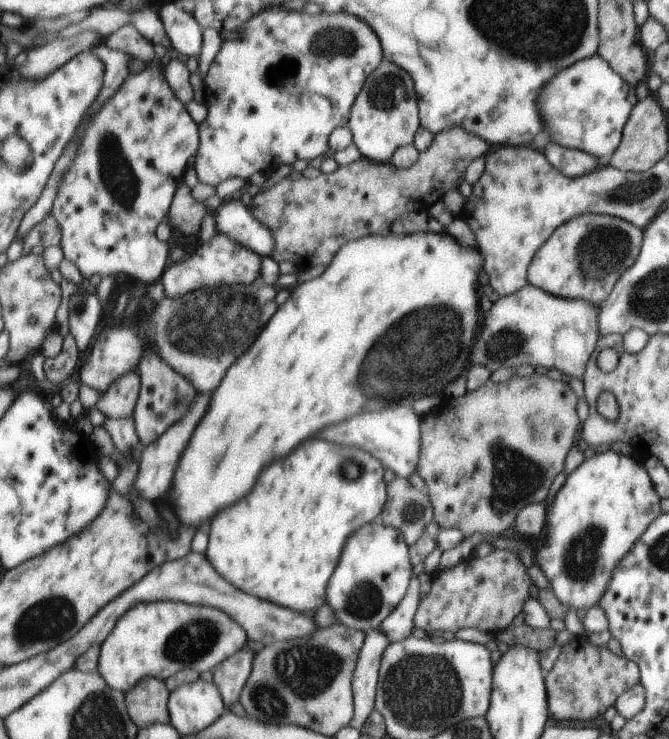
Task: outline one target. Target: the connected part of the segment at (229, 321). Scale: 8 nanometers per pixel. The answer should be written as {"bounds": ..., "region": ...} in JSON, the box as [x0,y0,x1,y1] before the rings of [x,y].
{"bounds":[80,282,276,393],"region":[[[256,282],[249,285],[220,285],[218,287],[202,288],[194,294],[182,298],[168,300],[162,298],[160,306],[152,312],[140,311],[136,318],[136,310],[126,312],[121,323],[113,330],[103,330],[94,341],[94,346],[88,354],[88,360],[80,369],[81,383],[87,384],[103,392],[110,388],[112,382],[122,378],[128,371],[137,371],[146,352],[156,351],[177,373],[188,380],[199,393],[214,392],[220,380],[226,374],[226,368],[234,364],[234,360],[248,350],[254,338],[260,334],[262,326],[272,318],[276,312],[276,286]]]}

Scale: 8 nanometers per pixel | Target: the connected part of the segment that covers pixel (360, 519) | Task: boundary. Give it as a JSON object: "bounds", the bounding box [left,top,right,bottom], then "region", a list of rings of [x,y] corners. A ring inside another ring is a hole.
{"bounds":[204,440,389,613],"region":[[[306,440],[284,456],[284,460],[276,460],[270,468],[260,472],[254,496],[250,492],[246,500],[238,500],[210,520],[204,555],[213,569],[238,590],[297,613],[315,611],[326,603],[327,584],[338,564],[345,540],[363,524],[378,520],[383,511],[389,495],[389,486],[384,483],[385,469],[371,452],[361,448]]]}

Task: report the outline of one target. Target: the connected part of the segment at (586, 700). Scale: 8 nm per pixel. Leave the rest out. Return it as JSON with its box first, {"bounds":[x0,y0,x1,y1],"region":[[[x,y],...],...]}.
{"bounds":[545,637,640,720],"region":[[[586,637],[567,643],[553,668],[545,672],[547,701],[553,718],[558,720],[592,720],[604,714],[621,694],[640,683],[639,668],[624,656],[617,656],[607,647],[592,646]]]}

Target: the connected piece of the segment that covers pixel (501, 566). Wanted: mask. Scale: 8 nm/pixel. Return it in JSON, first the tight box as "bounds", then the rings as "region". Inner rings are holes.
{"bounds":[415,549,535,634],"region":[[[508,549],[493,550],[484,558],[470,556],[459,562],[454,568],[436,571],[432,577],[429,594],[419,602],[415,612],[415,628],[420,630],[443,632],[455,632],[460,628],[478,628],[491,634],[501,632],[510,626],[510,623],[520,611],[524,603],[534,596],[535,588],[526,573],[527,568],[517,554]]]}

